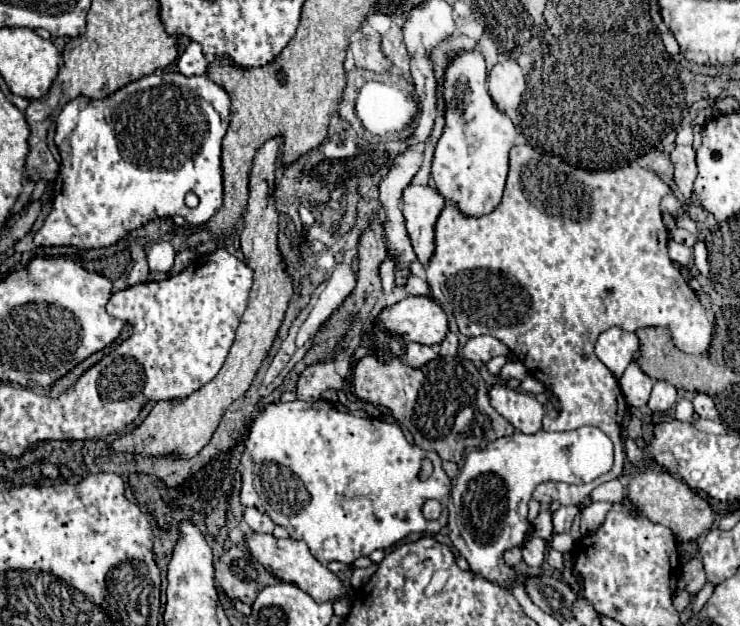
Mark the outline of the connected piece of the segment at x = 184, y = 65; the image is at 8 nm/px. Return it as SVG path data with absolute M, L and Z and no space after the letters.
M189 43L187 49L177 59L177 71L185 77L193 77L193 75L205 75L205 69L207 69L207 61L201 53L201 47Z

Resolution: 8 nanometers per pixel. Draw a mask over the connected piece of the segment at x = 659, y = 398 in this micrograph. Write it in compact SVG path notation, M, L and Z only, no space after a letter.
M657 381L647 405L655 413L667 413L671 407L675 407L675 401L677 401L677 389L669 381Z

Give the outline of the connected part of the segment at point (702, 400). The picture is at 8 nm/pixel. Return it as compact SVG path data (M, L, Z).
M697 393L695 399L693 399L693 407L695 407L695 413L697 413L699 417L703 417L703 419L713 419L713 421L715 421L715 419L719 417L719 413L717 413L717 409L715 409L715 403L711 401L709 395Z

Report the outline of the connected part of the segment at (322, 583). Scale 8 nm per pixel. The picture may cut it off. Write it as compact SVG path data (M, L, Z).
M245 533L243 535L245 547L249 549L249 553L275 577L279 577L281 581L293 583L299 589L303 589L305 593L309 593L311 597L315 597L315 601L335 601L339 597L345 595L345 587L341 583L341 579L337 575L333 575L325 565L321 565L311 553L309 547L303 541L295 541L291 537L287 539L277 539L273 535L267 533Z

